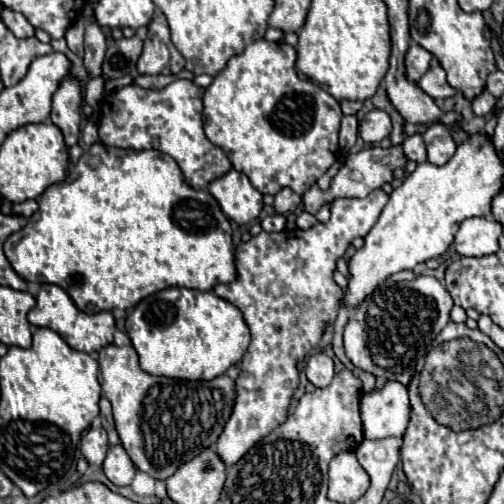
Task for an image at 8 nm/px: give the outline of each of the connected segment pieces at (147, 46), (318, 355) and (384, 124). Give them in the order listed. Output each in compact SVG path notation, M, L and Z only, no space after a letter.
M157 12L147 26L147 38L137 62L139 74L179 74L185 66L185 58L177 52L169 38L167 18Z
M313 352L307 360L305 372L315 388L325 388L333 380L333 360L323 352Z
M371 110L359 124L359 134L369 144L379 144L391 132L391 118L383 110Z

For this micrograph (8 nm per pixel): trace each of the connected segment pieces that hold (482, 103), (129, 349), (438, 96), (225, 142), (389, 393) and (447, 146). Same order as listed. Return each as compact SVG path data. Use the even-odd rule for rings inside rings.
M483 90L483 92L471 102L471 106L473 106L473 114L477 114L477 116L487 116L487 114L491 114L491 112L497 108L497 98L495 98L493 94L489 94L487 90Z
M105 346L99 350L99 370L103 394L113 404L113 418L119 440L133 466L155 480L167 480L177 468L193 460L205 448L213 448L223 432L235 404L235 380L227 374L209 384L189 384L187 380L153 376L141 370L133 346Z
M437 62L431 64L429 72L417 82L417 86L419 86L427 96L431 96L433 100L445 100L445 98L449 98L449 96L455 94L455 90L453 90L453 88L447 84L447 80L445 80L445 70L443 70Z
M257 40L243 54L233 56L225 70L215 76L203 96L203 122L207 138L219 146L231 160L233 168L245 174L261 194L277 194L281 188L291 188L303 194L337 162L337 134L341 124L339 102L311 80L301 80L295 72L297 50L289 44Z
M387 382L381 390L363 394L361 398L363 434L369 440L403 436L409 424L409 414L411 404L403 384Z
M431 124L423 134L423 138L427 144L427 156L429 156L427 160L431 164L437 164L437 166L447 164L457 150L449 128L445 128L443 124Z

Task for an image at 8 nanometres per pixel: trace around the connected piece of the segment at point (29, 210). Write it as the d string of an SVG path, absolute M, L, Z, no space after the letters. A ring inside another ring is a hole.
M27 200L27 202L21 202L21 204L13 204L11 210L13 210L13 214L29 218L37 210L37 202L35 200Z

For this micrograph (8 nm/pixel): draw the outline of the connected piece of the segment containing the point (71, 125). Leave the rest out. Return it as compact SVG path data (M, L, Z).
M65 76L53 94L51 120L65 136L65 144L73 146L79 142L79 122L81 122L81 84L75 76Z

